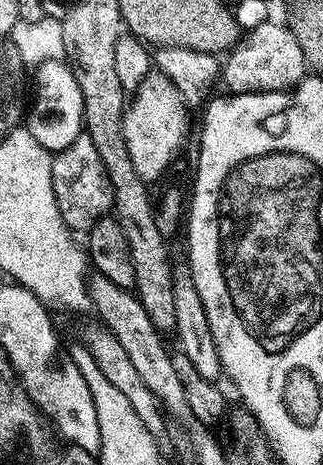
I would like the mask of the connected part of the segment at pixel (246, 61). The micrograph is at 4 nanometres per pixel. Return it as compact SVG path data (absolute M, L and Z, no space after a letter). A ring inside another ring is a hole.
M270 19L248 30L234 48L228 51L220 66L219 81L229 88L226 90L230 94L280 93L292 90L306 77L307 66L299 39L295 39L288 24L280 25L276 19Z

